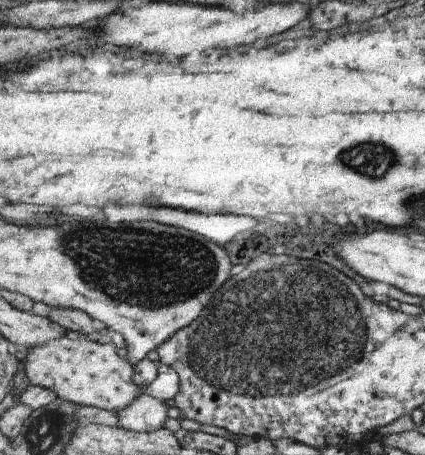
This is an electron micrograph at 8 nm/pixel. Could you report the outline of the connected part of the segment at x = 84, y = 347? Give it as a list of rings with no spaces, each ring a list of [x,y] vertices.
[[[73,338],[56,339],[43,347],[31,347],[27,362],[25,362],[25,374],[29,383],[52,389],[59,394],[60,399],[70,401],[79,407],[100,407],[115,413],[125,411],[134,401],[137,401],[143,394],[145,388],[136,383],[136,366],[119,356],[119,348],[115,344],[99,344],[93,340],[73,340]]]

